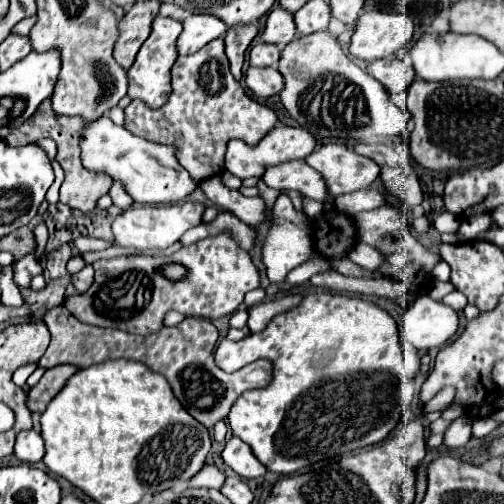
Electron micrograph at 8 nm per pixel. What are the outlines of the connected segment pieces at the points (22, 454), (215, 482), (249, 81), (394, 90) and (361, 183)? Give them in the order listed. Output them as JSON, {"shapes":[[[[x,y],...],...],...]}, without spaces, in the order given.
{"shapes":[[[[22,430],[16,436],[16,444],[14,444],[14,454],[18,460],[24,462],[40,462],[44,456],[44,442],[42,436],[36,430]]],[[[204,464],[204,468],[188,480],[188,486],[194,488],[194,486],[206,486],[206,488],[218,488],[224,484],[224,472],[220,472],[214,464]]],[[[250,66],[244,74],[244,82],[258,98],[270,98],[270,96],[278,94],[284,86],[282,74],[274,66],[268,66],[268,68]]],[[[388,56],[382,60],[370,62],[366,72],[374,76],[388,90],[388,94],[398,94],[398,92],[408,90],[414,78],[414,68],[410,64],[404,64],[396,56]]],[[[343,143],[324,144],[306,158],[306,164],[324,176],[334,196],[368,188],[380,174],[380,166],[374,160],[358,156]]]]}

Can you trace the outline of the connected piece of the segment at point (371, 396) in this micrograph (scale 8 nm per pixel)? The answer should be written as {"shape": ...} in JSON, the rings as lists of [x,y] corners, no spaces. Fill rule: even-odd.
{"shape":[[[310,293],[296,308],[276,314],[262,332],[238,342],[224,338],[214,356],[224,372],[236,372],[258,358],[274,362],[272,382],[266,388],[242,392],[230,408],[228,422],[232,434],[248,442],[254,456],[276,474],[294,474],[326,458],[378,444],[402,418],[398,388],[404,366],[398,324],[384,308],[356,294]]]}

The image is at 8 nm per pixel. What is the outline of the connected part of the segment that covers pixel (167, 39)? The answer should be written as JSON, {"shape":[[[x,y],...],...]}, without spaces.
{"shape":[[[156,16],[152,22],[152,32],[146,38],[146,42],[142,44],[134,66],[128,70],[128,96],[134,100],[142,100],[146,102],[150,108],[160,108],[168,102],[168,96],[172,92],[170,86],[170,68],[174,66],[176,58],[178,58],[178,48],[176,48],[176,40],[182,32],[182,22],[174,20],[174,18],[164,18],[164,16]]]}

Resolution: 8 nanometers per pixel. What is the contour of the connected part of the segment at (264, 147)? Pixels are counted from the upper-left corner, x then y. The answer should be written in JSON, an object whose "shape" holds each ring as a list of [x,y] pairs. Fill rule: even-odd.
{"shape":[[[276,126],[272,132],[268,132],[260,144],[246,144],[244,140],[230,140],[226,150],[226,170],[232,172],[238,178],[250,178],[250,176],[262,176],[268,166],[276,166],[290,160],[304,160],[316,146],[316,138],[300,128],[300,126]]]}

